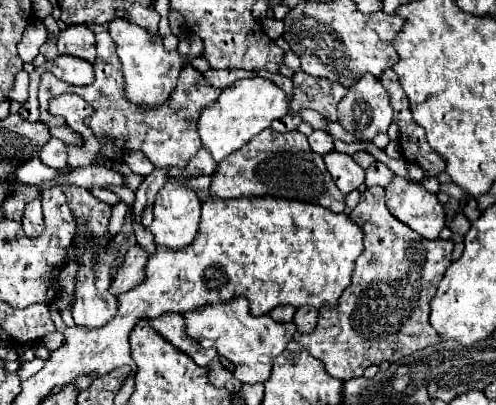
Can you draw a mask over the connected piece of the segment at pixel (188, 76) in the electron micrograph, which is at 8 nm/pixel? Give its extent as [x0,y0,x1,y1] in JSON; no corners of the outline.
[38,30,220,168]

